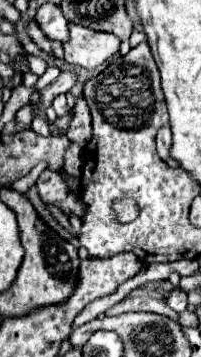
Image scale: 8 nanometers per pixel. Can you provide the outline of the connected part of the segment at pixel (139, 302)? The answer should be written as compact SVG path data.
M127 297L125 301L113 305L111 309L107 309L105 315L121 315L121 313L129 313L129 311L151 311L151 313L161 313L171 317L173 321L179 321L179 313L173 311L165 299L153 299L153 297Z

